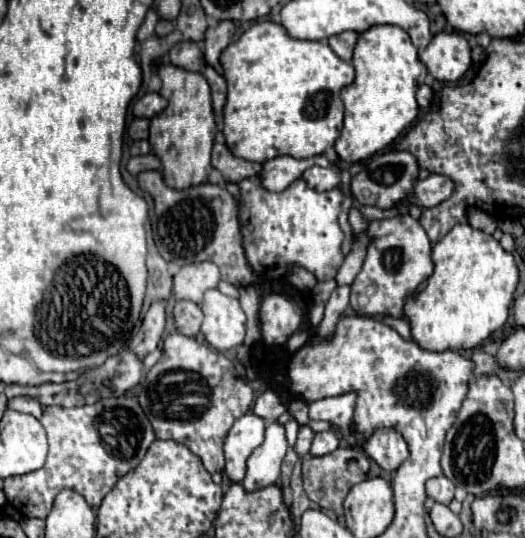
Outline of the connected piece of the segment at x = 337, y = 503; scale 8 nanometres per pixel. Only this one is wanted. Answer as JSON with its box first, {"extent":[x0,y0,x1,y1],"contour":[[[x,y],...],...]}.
{"extent":[303,447,369,517],"contour":[[[339,447],[329,455],[323,457],[303,457],[303,489],[307,497],[317,503],[323,509],[333,511],[337,517],[343,515],[343,499],[349,493],[349,489],[365,479],[369,479],[369,459],[363,453],[363,449],[353,449],[353,447]]]}

